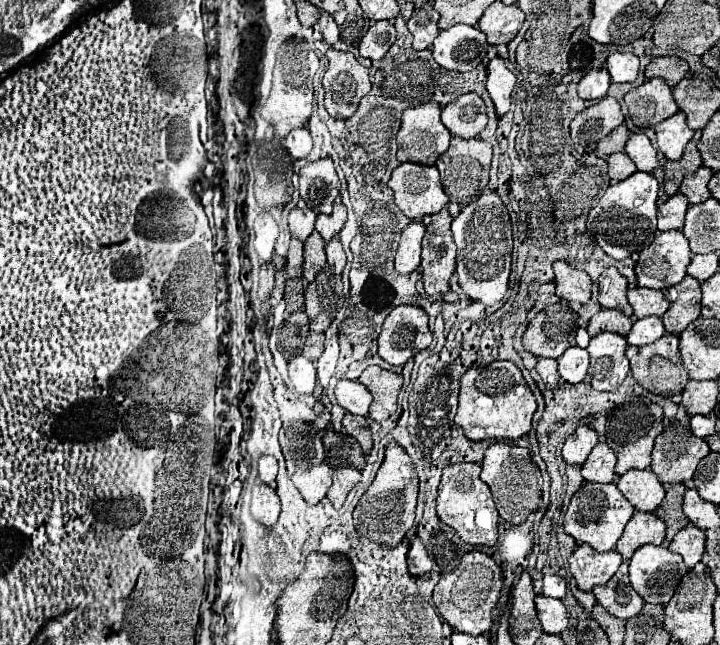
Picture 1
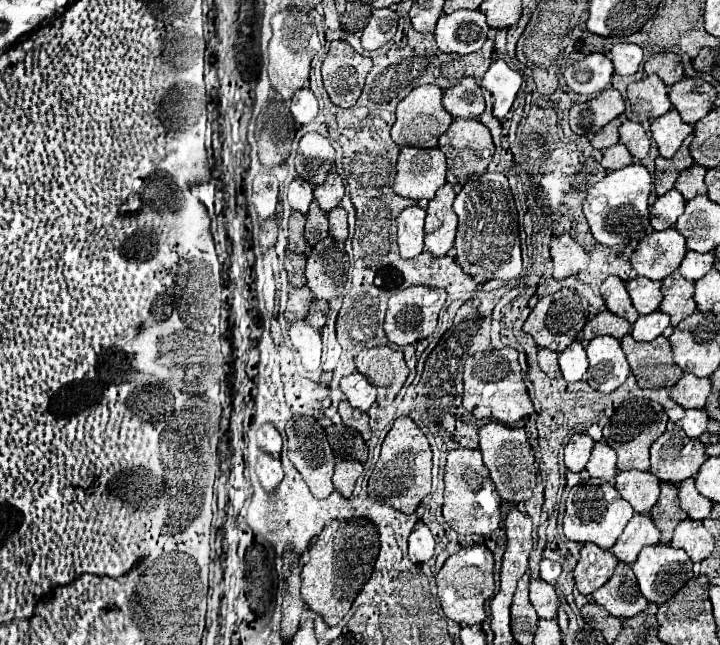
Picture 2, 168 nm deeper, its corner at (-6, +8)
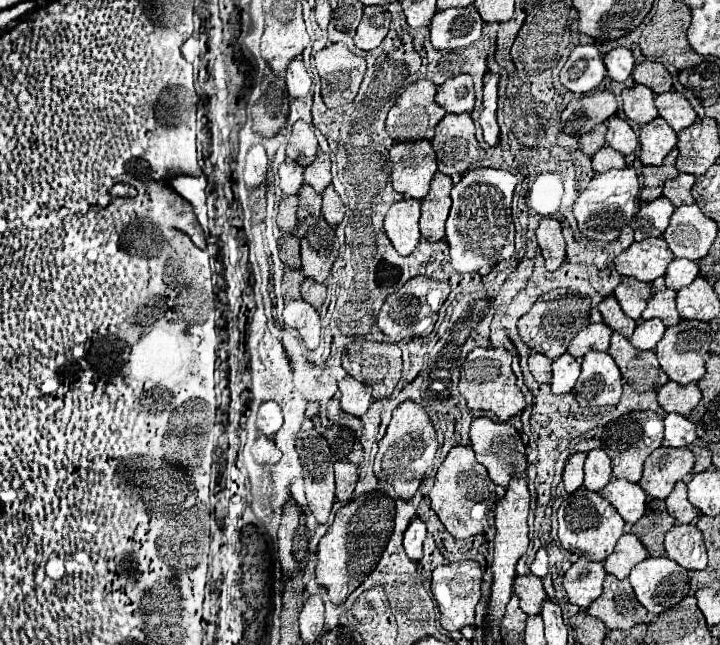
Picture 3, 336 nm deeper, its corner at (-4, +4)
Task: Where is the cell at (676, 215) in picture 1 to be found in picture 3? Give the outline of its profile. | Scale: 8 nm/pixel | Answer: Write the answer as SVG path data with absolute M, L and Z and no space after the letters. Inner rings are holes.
M664 196L642 204L638 214L634 216L634 222L630 224L634 230L634 240L662 236L664 230L668 228L672 212L674 212L674 206Z

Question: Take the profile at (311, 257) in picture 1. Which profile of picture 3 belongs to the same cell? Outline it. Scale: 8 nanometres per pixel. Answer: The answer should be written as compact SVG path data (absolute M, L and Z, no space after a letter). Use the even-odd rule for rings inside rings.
M306 182L302 184L302 190L298 192L298 218L306 218L306 216L316 216L320 214L320 206L322 206L322 196L312 188L306 186Z

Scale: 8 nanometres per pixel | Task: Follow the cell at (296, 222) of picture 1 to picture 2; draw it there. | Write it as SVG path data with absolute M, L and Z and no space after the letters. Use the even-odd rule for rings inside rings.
M296 178L288 188L288 204L290 204L290 208L300 210L302 214L306 214L312 200L314 200L314 188L308 182L304 182L302 178Z

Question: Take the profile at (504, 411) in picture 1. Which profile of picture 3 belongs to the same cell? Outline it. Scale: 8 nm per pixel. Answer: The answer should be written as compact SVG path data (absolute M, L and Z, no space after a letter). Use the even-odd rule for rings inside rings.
M474 348L462 368L460 368L460 394L466 398L468 408L474 410L490 410L494 412L502 422L516 416L520 410L524 410L524 394L516 386L516 376L510 368L512 354L506 348Z

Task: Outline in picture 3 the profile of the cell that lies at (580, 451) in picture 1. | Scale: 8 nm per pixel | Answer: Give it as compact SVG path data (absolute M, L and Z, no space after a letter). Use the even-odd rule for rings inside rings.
M578 452L578 454L570 456L570 460L564 466L562 484L564 484L564 488L566 488L568 494L572 494L574 490L578 490L582 486L582 482L584 482L584 472L582 472L584 458L586 458L586 454L584 452Z

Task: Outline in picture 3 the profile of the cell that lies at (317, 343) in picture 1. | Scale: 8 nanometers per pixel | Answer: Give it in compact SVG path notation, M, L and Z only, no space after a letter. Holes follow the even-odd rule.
M304 278L302 282L302 298L310 304L314 304L316 310L320 310L320 306L324 304L326 298L326 286L320 282L314 282L314 278Z

